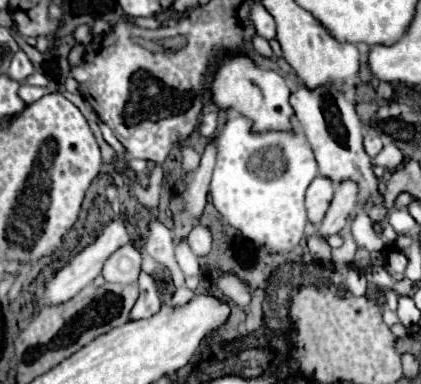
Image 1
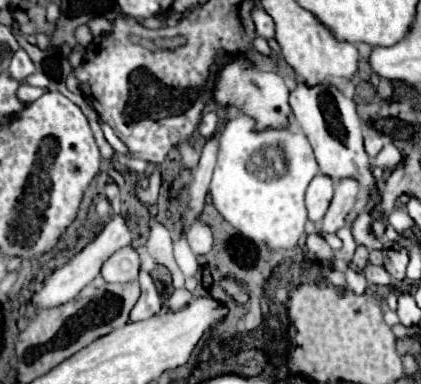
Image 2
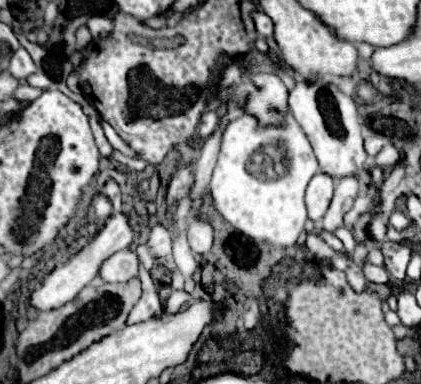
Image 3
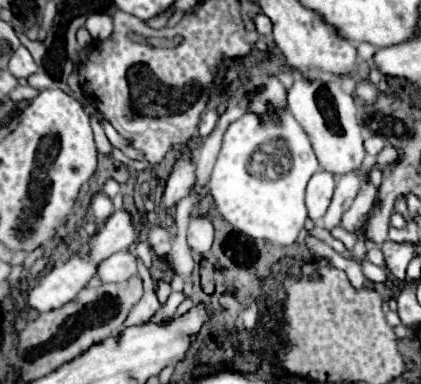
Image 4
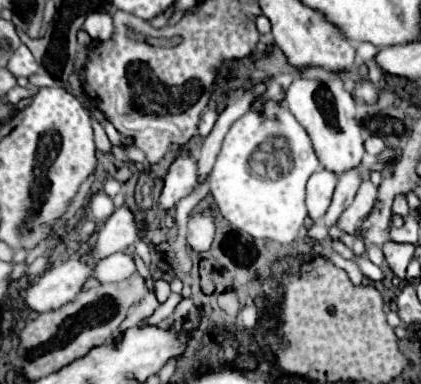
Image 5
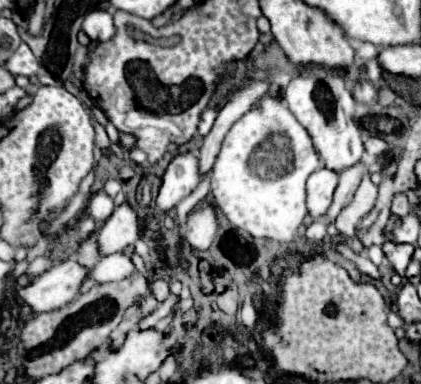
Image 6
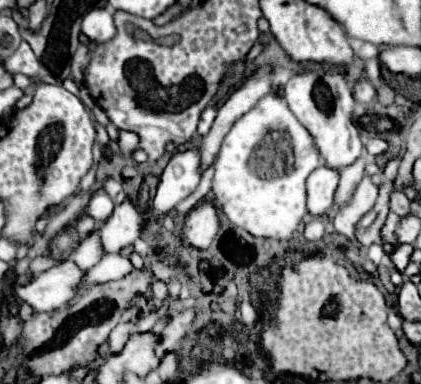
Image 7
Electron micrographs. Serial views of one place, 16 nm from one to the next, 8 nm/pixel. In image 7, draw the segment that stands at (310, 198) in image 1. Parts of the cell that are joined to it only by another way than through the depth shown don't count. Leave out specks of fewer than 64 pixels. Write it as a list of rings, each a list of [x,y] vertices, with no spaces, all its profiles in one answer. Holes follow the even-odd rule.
[[[322,164],[316,168],[306,181],[307,210],[314,216],[322,216],[334,204],[334,192],[338,188],[340,172]]]

